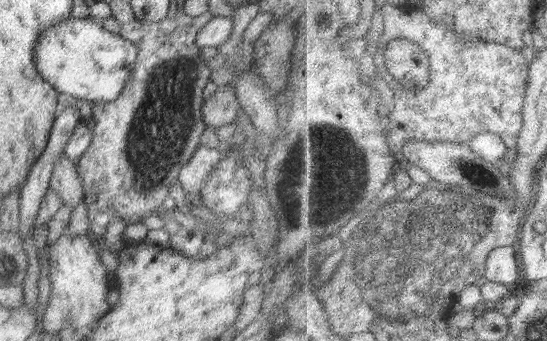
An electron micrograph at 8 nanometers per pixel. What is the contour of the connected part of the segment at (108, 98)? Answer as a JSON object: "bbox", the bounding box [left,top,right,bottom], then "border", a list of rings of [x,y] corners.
{"bbox":[33,17,137,106],"border":[[[69,17],[39,35],[33,57],[37,72],[58,93],[67,93],[75,97],[75,102],[87,106],[99,101],[111,103],[123,94],[137,59],[137,44],[123,39],[93,17]]]}

